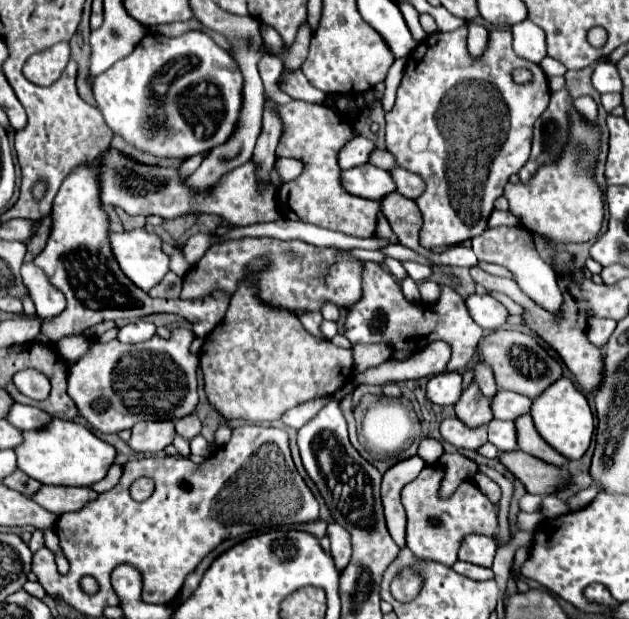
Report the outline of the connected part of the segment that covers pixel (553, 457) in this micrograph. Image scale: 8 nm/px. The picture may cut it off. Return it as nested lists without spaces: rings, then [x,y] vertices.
[[[521,416],[517,418],[515,422],[517,426],[517,440],[519,440],[519,450],[527,452],[527,454],[533,454],[535,458],[543,460],[543,462],[549,462],[549,464],[555,464],[555,466],[567,466],[567,458],[561,456],[555,448],[551,448],[541,436],[539,432],[535,430],[533,426],[533,420],[531,416]]]

